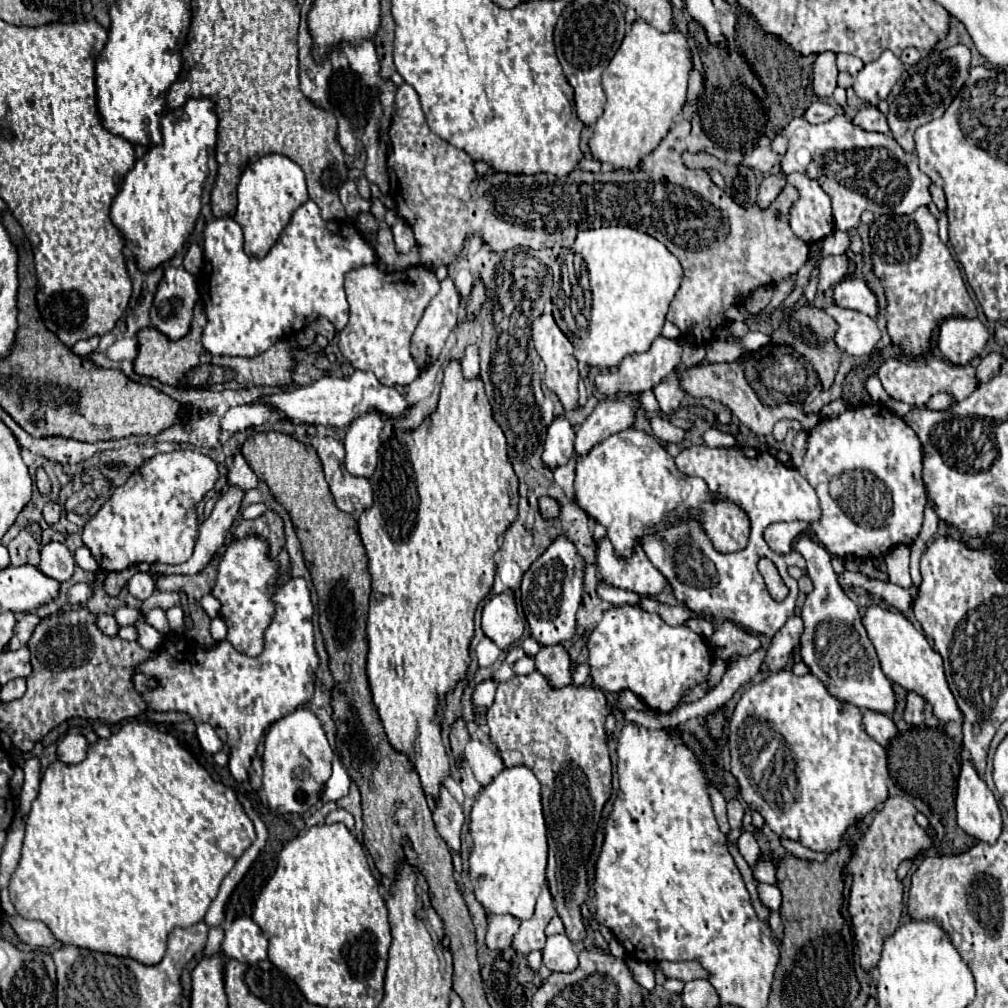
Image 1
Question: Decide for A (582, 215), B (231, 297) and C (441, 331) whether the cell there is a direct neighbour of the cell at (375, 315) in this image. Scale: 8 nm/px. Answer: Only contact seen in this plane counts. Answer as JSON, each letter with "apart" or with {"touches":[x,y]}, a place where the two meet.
{"A":{"touches":[427,267]},"B":{"touches":[346,293]},"C":{"touches":[416,326]}}

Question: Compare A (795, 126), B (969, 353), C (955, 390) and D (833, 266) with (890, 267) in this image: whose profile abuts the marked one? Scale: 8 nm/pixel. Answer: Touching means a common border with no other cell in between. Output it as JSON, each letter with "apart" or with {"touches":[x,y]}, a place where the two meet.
{"A":{"touches":[901,214]},"B":{"touches":[951,317]},"C":{"touches":[915,356]},"D":"apart"}

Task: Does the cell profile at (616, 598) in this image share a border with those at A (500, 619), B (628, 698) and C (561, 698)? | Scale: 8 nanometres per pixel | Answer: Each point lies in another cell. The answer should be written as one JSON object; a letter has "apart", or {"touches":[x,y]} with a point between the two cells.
{"A":"apart","B":"apart","C":"apart"}

